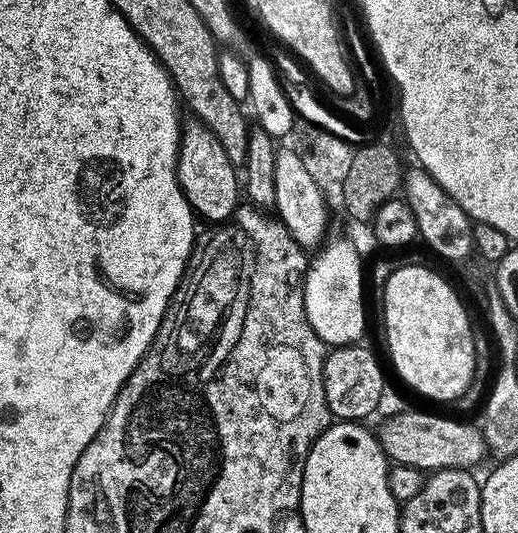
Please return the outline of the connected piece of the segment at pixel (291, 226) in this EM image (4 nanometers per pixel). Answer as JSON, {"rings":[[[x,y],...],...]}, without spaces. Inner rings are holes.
{"rings":[[[280,146],[273,161],[274,214],[304,249],[315,249],[324,242],[327,231],[327,202],[316,172],[291,147]],[[327,231],[327,232],[326,232]],[[324,234],[324,235],[323,235]]]}

